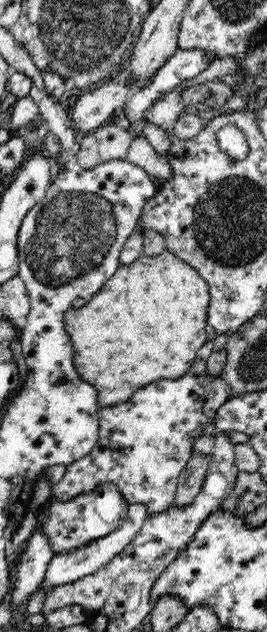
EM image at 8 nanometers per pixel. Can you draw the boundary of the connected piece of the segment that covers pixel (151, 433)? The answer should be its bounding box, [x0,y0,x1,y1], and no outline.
[45,371,230,516]

